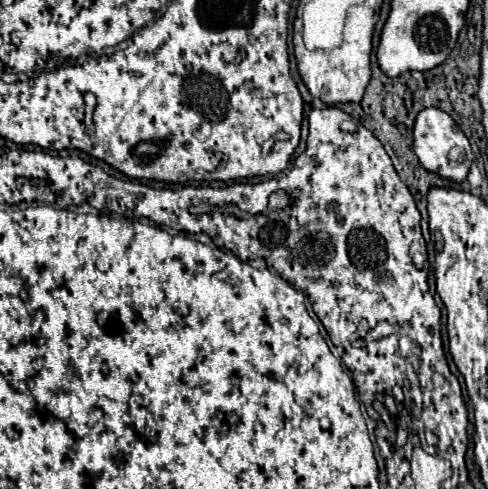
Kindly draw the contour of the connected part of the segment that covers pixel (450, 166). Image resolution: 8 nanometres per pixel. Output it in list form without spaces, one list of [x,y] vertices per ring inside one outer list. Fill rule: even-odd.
[[[426,108],[418,114],[414,124],[414,152],[420,160],[420,164],[442,178],[448,178],[452,182],[464,182],[468,176],[468,170],[472,166],[472,150],[470,142],[464,136],[464,132],[456,126],[456,122],[442,112],[440,108]]]

